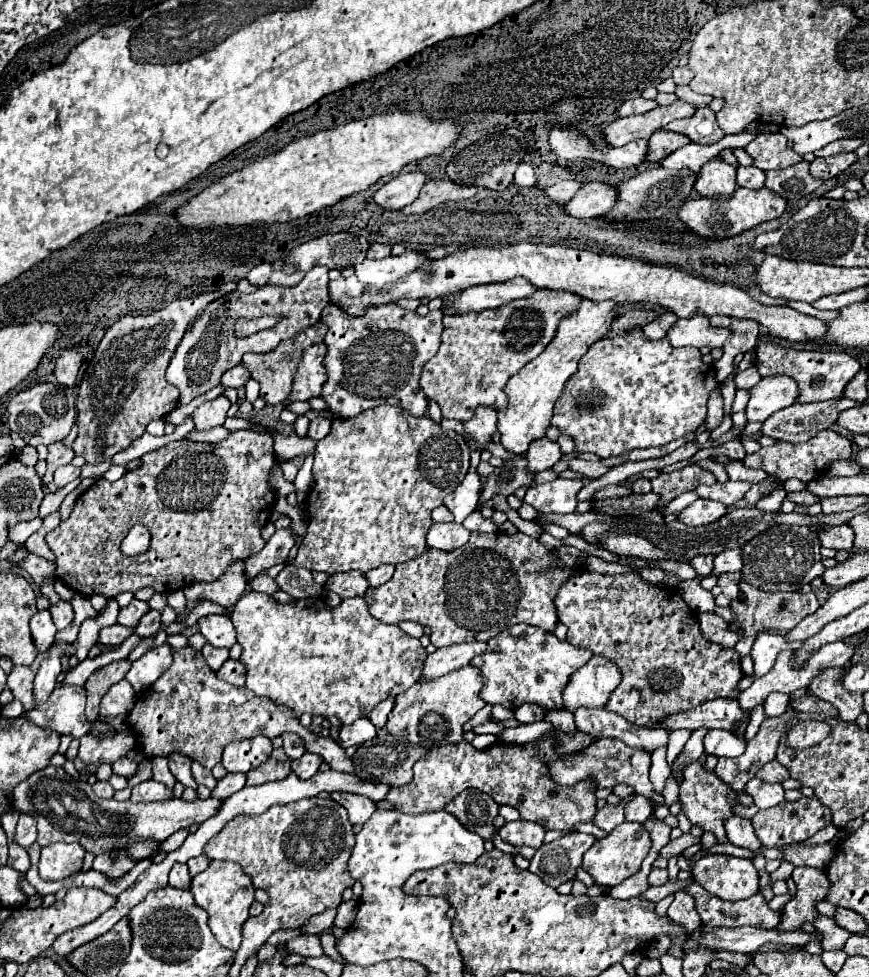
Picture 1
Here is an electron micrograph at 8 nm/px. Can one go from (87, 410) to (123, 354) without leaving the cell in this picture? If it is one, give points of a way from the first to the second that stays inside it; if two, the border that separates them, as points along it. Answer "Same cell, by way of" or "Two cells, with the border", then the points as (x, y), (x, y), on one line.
Same cell, by way of (105, 385)

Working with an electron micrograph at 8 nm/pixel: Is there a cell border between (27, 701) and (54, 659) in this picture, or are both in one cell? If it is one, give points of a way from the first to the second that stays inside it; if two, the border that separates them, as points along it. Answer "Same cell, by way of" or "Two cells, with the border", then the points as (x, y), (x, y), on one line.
Two cells, with the border (38, 706), (34, 698), (33, 683), (37, 674), (37, 669), (40, 667), (41, 661), (44, 661), (45, 657), (48, 657), (49, 651)

